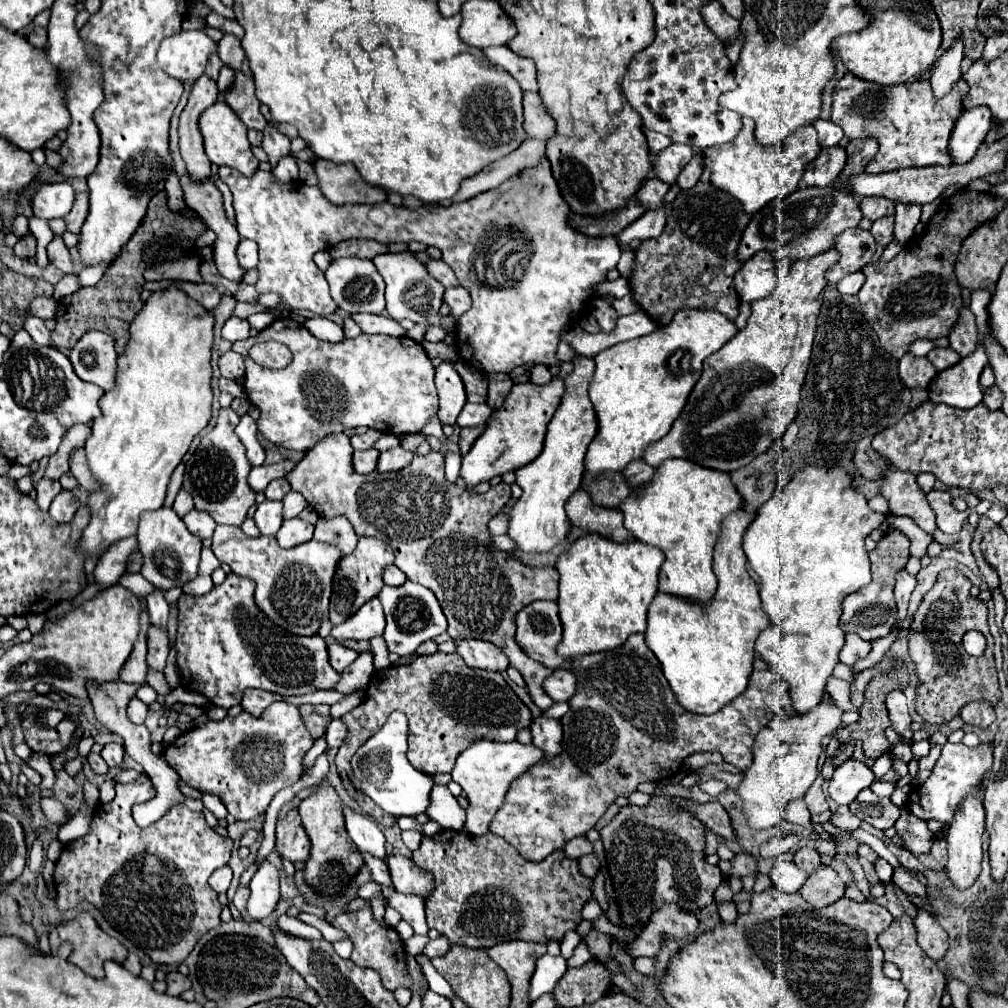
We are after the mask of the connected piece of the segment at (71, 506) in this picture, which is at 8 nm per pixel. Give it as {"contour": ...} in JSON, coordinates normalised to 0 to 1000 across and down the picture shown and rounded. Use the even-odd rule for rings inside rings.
{"contour":[[[62,485],[62,487],[54,493],[48,509],[50,509],[52,515],[58,517],[58,519],[69,519],[71,513],[73,513],[73,509],[77,507],[77,503],[79,503],[79,497],[71,491],[71,487],[63,487],[63,485]]]}

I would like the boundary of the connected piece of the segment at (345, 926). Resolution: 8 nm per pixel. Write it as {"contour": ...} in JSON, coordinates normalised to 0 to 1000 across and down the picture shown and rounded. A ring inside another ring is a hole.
{"contour":[[[367,898],[359,900],[353,906],[337,906],[337,908],[331,910],[331,914],[327,918],[341,924],[349,932],[351,943],[347,947],[347,953],[355,959],[367,959],[367,961],[375,963],[381,981],[385,979],[385,983],[391,985],[397,979],[403,979],[403,981],[409,979],[409,971],[407,971],[407,965],[405,965],[405,955],[403,955],[403,941],[401,941],[397,928],[395,928],[395,938],[393,938],[393,924],[383,916],[375,916],[369,910]],[[393,941],[395,941],[395,945],[393,945]]]}

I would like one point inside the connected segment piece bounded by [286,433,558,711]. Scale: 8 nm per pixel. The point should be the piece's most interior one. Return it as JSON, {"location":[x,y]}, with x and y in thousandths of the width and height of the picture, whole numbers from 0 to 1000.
{"location":[435,527]}

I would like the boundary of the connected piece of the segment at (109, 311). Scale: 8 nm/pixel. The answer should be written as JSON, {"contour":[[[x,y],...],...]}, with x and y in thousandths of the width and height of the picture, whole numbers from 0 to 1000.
{"contour":[[[159,189],[151,199],[145,215],[131,233],[131,237],[121,245],[119,255],[105,267],[103,275],[93,285],[83,285],[67,295],[58,299],[56,326],[52,328],[52,344],[71,346],[79,334],[91,326],[107,330],[115,340],[115,350],[121,350],[127,340],[127,324],[135,311],[141,307],[139,289],[143,281],[143,269],[155,261],[185,255],[192,251],[192,237],[204,229],[204,223],[198,217],[188,217],[175,213],[165,205],[165,193]]]}

